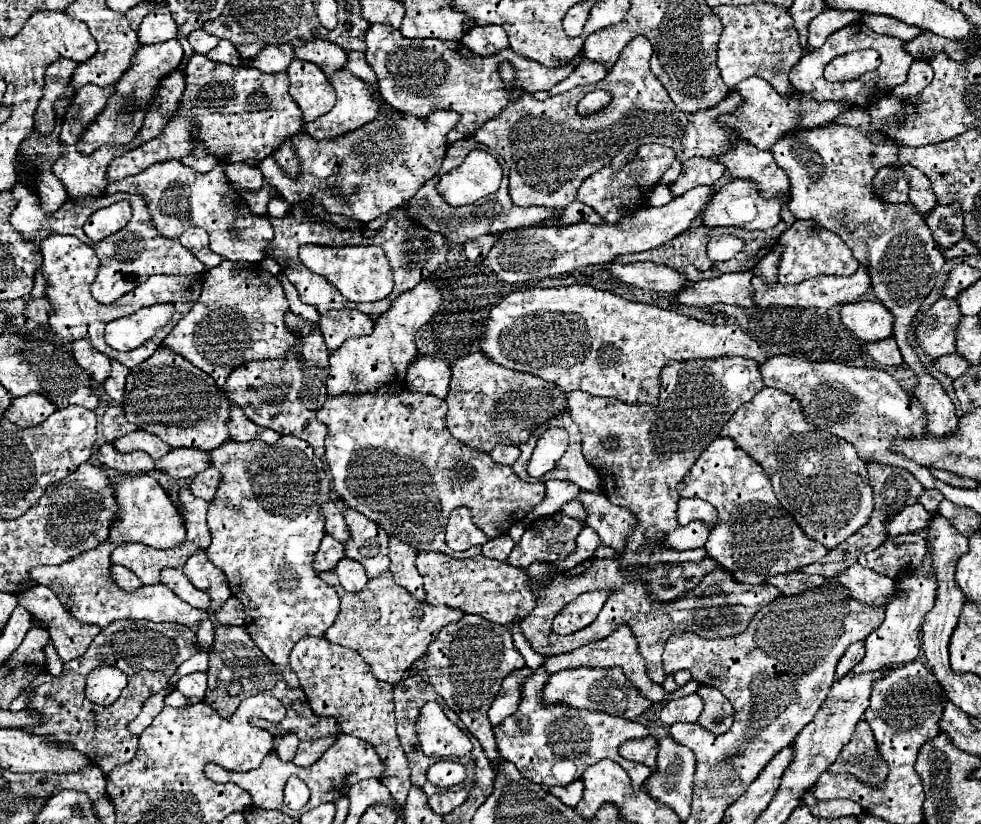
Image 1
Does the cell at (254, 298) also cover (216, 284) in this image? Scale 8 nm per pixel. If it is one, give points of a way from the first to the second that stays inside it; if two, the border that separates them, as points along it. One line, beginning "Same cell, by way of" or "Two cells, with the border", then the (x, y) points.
Same cell, by way of (235, 296)

